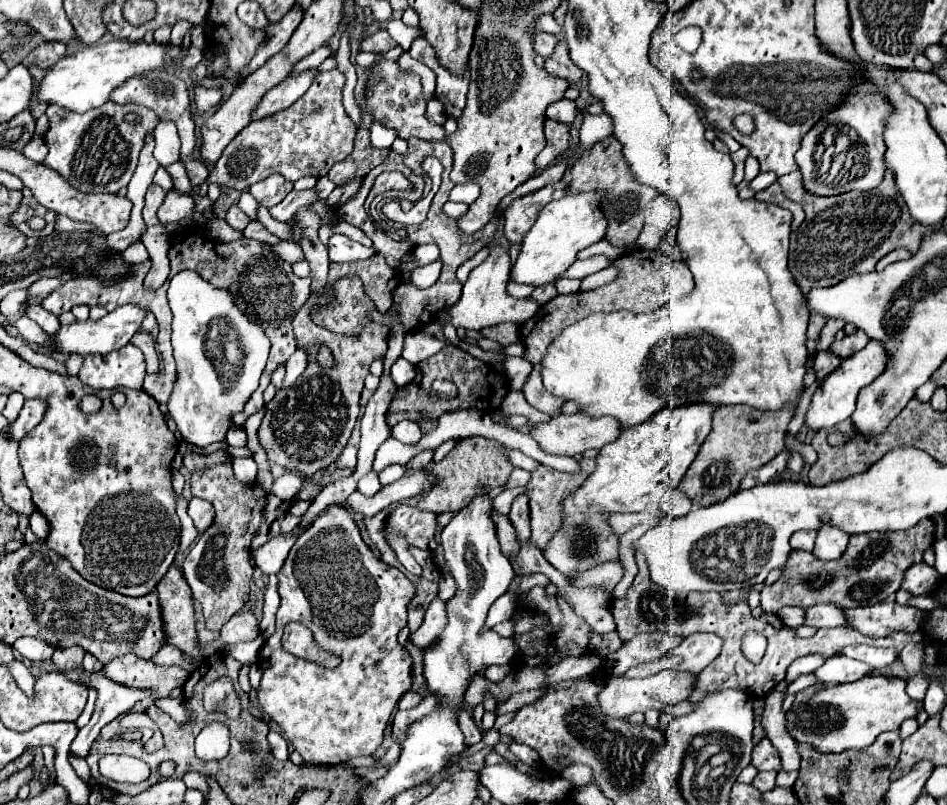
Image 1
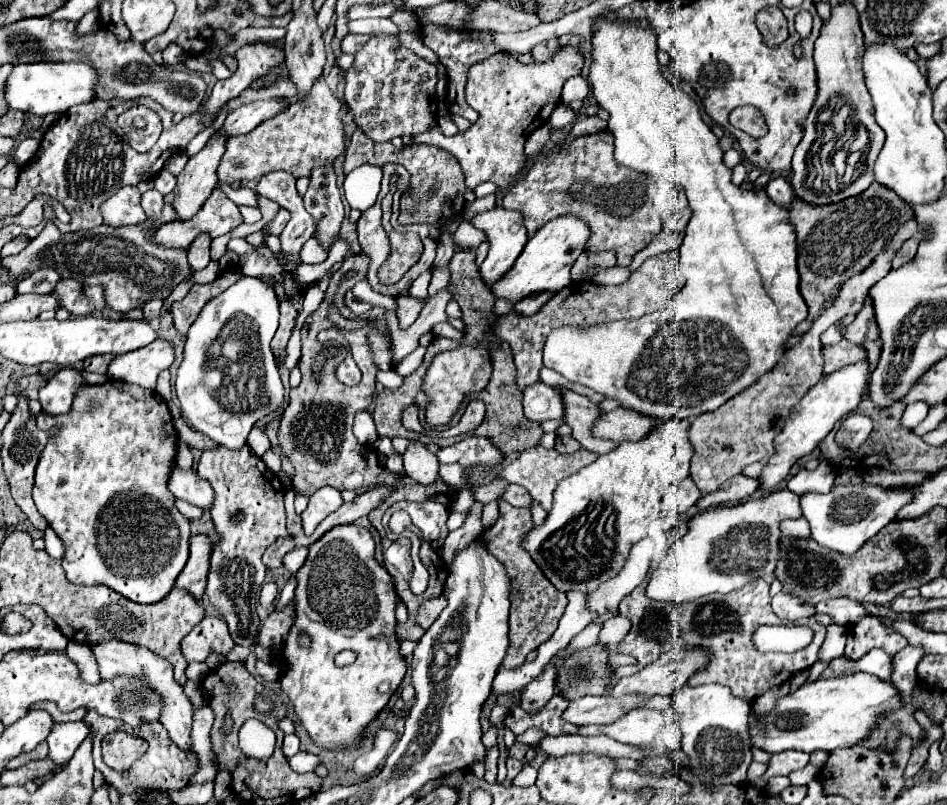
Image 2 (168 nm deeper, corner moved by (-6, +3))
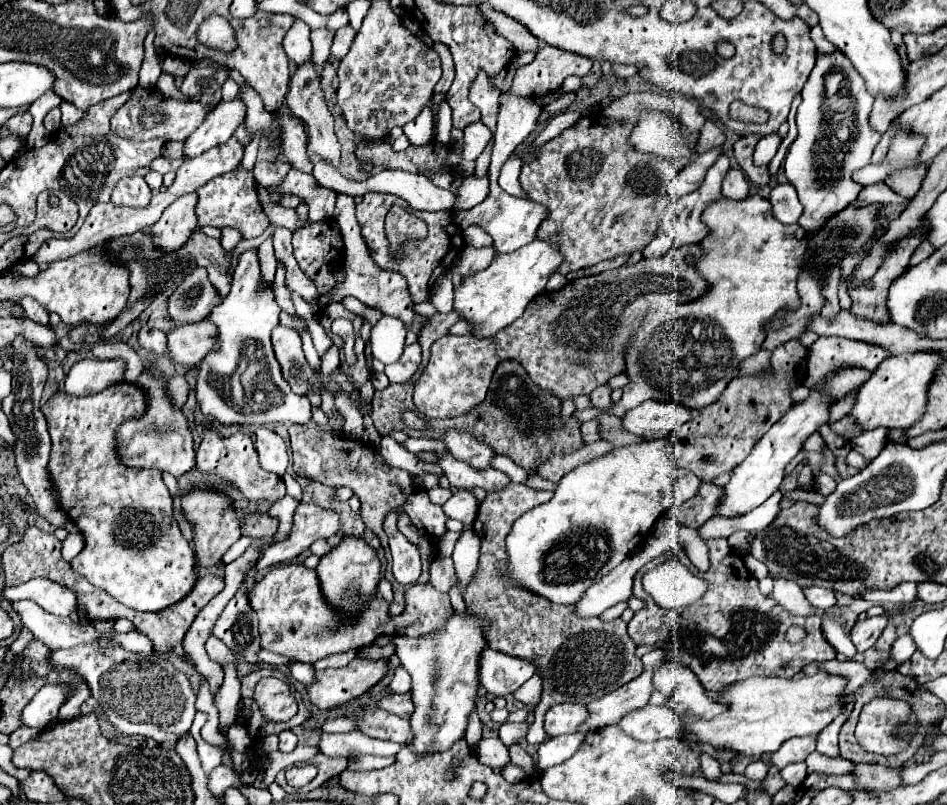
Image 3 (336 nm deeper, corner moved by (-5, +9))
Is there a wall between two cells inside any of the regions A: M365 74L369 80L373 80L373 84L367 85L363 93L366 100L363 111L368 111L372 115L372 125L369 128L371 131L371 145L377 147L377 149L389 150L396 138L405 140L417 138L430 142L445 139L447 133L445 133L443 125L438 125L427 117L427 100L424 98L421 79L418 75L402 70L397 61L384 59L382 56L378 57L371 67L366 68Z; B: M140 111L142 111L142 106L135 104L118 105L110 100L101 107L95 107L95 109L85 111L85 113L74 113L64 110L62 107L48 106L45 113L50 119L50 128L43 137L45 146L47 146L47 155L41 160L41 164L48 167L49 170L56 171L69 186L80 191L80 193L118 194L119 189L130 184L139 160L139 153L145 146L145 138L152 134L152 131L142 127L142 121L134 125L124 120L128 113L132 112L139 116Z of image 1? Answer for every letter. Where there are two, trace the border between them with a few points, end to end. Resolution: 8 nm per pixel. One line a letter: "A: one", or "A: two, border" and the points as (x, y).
A: two, border (372, 120), (377, 120), (381, 124), (392, 128), (397, 137)
B: one

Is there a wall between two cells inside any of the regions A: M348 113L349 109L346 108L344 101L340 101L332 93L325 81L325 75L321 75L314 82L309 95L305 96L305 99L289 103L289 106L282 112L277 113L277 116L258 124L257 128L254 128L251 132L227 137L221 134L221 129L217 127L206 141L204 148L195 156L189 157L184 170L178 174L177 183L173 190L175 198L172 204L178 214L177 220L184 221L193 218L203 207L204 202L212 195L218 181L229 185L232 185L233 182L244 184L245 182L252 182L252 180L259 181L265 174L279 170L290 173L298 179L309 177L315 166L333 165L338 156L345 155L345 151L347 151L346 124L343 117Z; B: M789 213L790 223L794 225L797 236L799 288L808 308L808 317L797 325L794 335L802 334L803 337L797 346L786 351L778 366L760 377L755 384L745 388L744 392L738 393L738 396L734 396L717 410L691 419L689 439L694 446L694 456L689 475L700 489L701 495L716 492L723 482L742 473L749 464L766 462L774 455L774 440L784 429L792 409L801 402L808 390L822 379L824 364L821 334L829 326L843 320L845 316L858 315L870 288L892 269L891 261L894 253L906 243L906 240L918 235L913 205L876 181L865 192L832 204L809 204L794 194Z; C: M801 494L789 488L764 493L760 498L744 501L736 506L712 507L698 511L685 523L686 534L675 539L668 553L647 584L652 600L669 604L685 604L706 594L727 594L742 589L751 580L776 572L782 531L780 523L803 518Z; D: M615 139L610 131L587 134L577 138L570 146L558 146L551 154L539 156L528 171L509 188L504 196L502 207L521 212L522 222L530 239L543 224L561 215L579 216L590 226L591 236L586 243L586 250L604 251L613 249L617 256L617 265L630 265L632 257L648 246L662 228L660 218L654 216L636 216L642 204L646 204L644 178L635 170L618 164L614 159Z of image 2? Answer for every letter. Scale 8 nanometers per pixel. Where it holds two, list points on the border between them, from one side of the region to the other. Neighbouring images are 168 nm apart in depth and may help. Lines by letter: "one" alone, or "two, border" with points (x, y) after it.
A: two, border (229, 137), (225, 142), (221, 159), (216, 168), (218, 180)
B: two, border (914, 219), (901, 224), (873, 261), (838, 288), (835, 299), (803, 335)
C: one
D: one

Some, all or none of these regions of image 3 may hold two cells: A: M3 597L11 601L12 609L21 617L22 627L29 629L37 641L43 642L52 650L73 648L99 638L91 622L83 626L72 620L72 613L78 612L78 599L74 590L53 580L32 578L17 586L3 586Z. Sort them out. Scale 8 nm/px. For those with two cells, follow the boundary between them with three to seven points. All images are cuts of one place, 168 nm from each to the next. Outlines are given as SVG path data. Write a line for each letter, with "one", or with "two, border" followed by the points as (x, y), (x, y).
A: two, border (11, 601), (26, 599), (37, 603), (49, 613), (70, 616)

